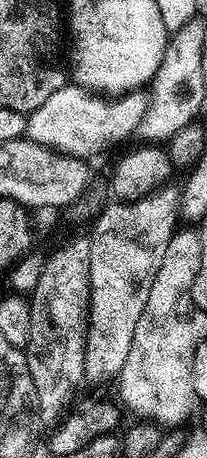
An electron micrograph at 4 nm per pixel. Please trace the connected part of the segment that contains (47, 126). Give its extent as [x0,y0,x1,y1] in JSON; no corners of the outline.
[26,85,142,160]

